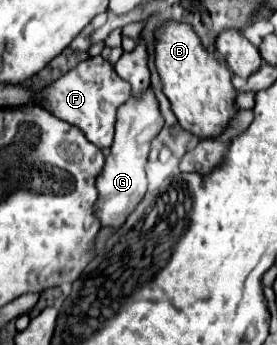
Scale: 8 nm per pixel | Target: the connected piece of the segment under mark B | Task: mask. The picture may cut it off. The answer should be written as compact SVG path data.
M169 22L161 26L155 56L163 92L169 98L179 124L197 138L213 138L213 134L221 134L221 130L225 130L237 114L237 90L231 84L231 72L219 64L215 54L203 48L193 28L183 22Z

